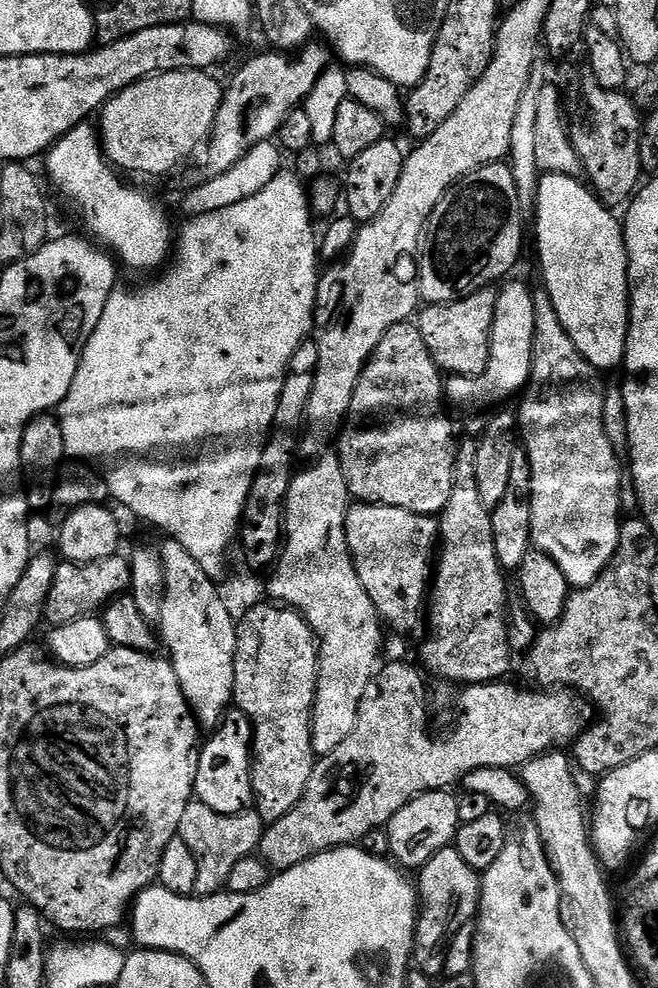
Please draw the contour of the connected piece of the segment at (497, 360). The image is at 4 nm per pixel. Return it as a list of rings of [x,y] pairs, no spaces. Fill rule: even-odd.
[[[518,280],[505,281],[497,291],[493,326],[493,355],[481,376],[451,376],[445,381],[445,401],[460,412],[480,407],[483,403],[498,404],[527,387],[532,375],[534,294]]]

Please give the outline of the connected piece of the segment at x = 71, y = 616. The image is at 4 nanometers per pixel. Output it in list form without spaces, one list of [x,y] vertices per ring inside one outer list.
[[[117,554],[89,564],[57,563],[54,586],[50,586],[50,598],[44,607],[47,623],[55,626],[91,616],[111,604],[117,596],[125,595],[132,586],[132,565],[122,556]]]

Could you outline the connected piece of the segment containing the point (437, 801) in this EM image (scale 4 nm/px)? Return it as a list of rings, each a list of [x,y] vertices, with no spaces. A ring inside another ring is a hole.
[[[448,790],[439,792],[423,792],[420,796],[415,796],[390,822],[386,825],[388,832],[388,848],[392,851],[391,859],[395,861],[401,869],[419,870],[424,867],[438,850],[453,847],[456,839],[456,831],[461,826],[459,820],[460,801]]]

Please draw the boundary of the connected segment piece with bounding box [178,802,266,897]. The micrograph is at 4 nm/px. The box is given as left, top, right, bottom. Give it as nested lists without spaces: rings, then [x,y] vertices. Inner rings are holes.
[[[202,803],[188,804],[182,814],[178,836],[185,840],[198,866],[195,895],[214,896],[221,891],[227,885],[234,866],[259,849],[265,827],[264,819],[254,810],[238,814],[218,814]]]

